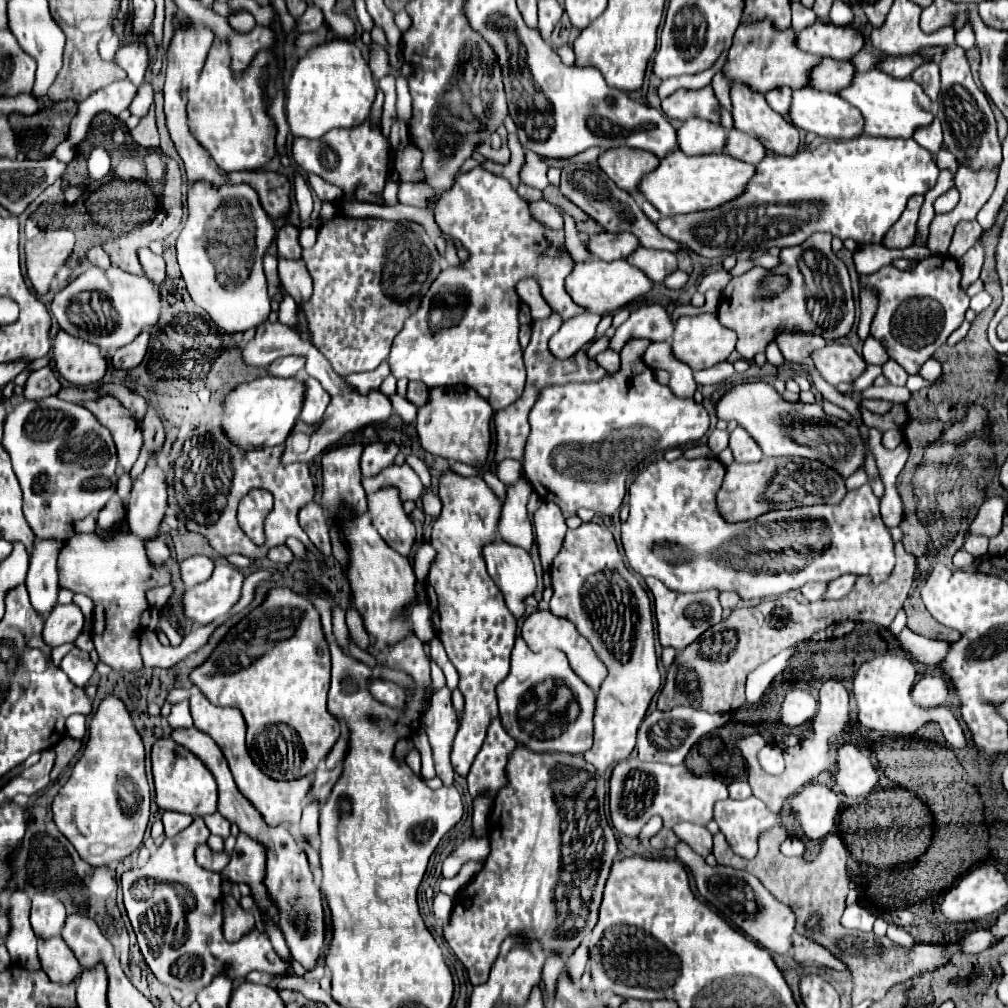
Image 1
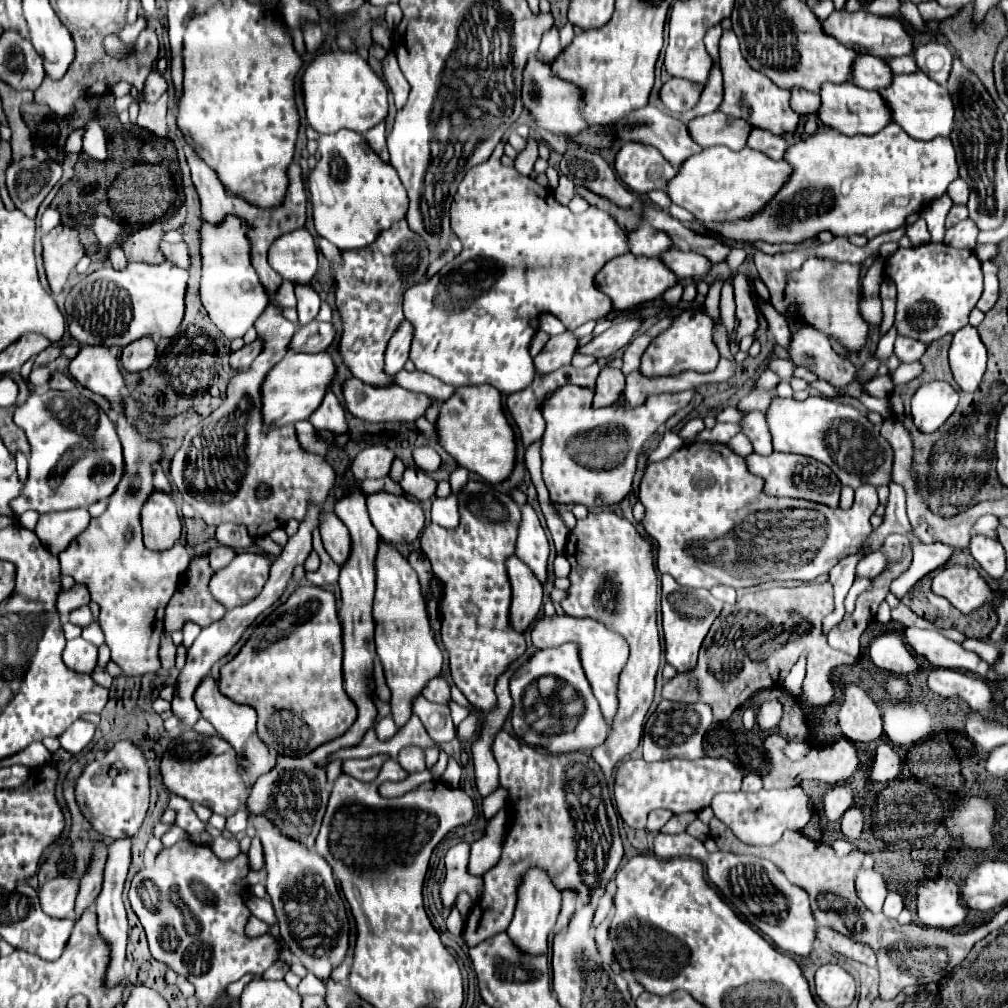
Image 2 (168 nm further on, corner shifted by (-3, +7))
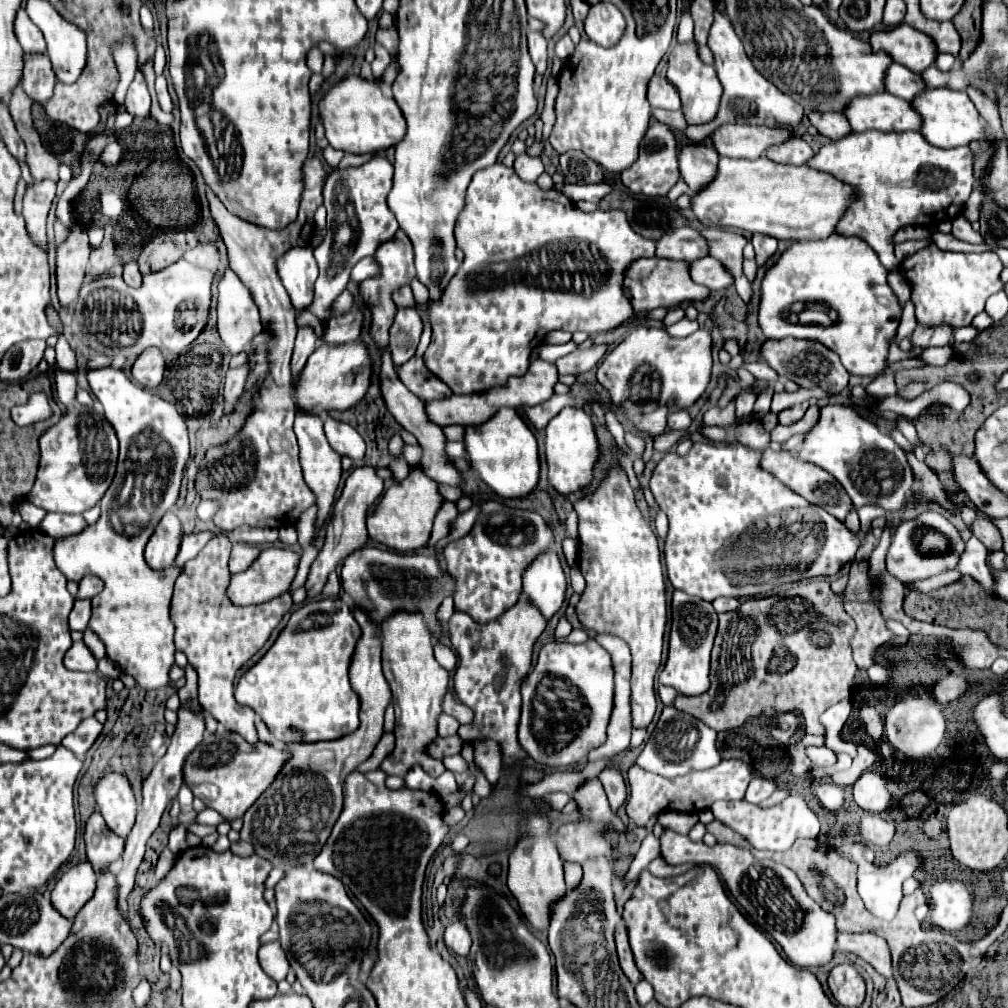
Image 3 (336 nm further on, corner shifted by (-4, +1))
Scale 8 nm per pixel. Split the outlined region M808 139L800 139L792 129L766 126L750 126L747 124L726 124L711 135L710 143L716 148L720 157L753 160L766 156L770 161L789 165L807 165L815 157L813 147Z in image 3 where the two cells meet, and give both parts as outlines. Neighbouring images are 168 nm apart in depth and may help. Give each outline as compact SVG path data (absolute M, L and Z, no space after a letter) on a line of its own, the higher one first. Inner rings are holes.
M726 124L711 135L710 143L720 157L753 160L763 157L766 150L785 144L795 135L789 128Z
M795 134L791 140L785 141L785 144L775 145L766 150L765 156L774 163L807 165L816 154L809 142L808 139L804 141Z

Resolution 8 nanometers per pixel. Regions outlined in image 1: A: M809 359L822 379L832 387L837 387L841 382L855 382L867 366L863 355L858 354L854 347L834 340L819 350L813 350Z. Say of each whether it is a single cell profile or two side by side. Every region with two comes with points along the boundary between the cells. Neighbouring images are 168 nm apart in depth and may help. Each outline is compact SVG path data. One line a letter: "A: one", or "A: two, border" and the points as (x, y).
A: one

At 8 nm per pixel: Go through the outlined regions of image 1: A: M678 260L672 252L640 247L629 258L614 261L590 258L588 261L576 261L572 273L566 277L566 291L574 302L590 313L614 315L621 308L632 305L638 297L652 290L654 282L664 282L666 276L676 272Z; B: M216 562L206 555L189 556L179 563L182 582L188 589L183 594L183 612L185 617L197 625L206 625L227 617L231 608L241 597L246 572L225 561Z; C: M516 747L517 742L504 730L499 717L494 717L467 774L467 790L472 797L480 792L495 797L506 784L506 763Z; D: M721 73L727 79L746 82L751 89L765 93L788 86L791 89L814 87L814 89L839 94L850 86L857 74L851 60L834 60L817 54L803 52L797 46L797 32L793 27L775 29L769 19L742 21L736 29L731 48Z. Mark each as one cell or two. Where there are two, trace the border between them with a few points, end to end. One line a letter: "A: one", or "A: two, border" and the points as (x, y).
A: two, border (624, 259), (635, 265), (654, 281)
B: two, border (217, 563), (208, 579), (188, 588)
C: one
D: two, border (823, 57), (809, 73), (811, 86)

